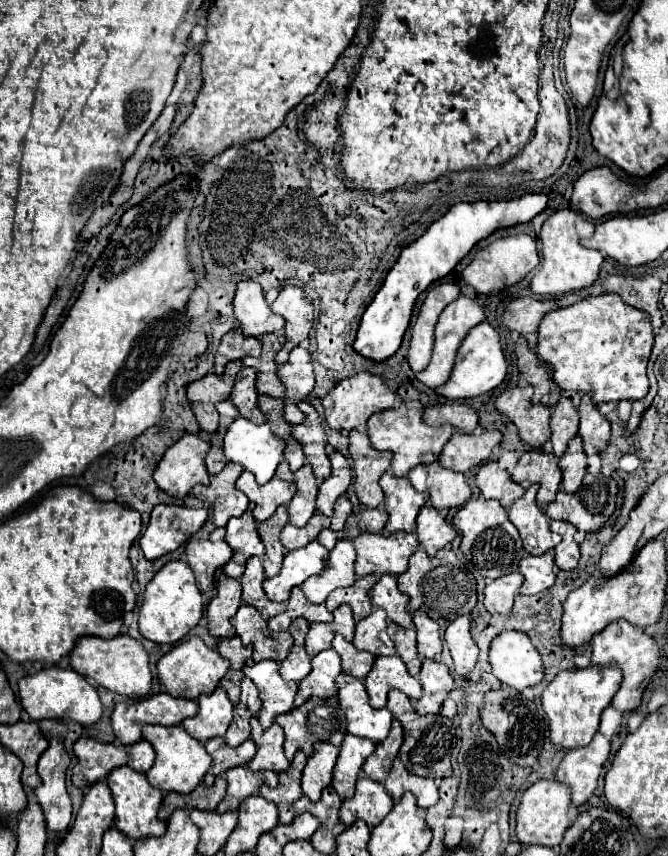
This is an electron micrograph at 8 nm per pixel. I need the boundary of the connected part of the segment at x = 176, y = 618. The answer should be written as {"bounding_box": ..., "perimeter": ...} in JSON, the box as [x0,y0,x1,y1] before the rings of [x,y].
{"bounding_box":[139,561,203,643],"perimeter":[[[169,561],[145,587],[143,605],[139,609],[139,631],[153,643],[177,643],[199,623],[201,615],[203,599],[197,589],[193,571],[187,567],[185,561]]]}

